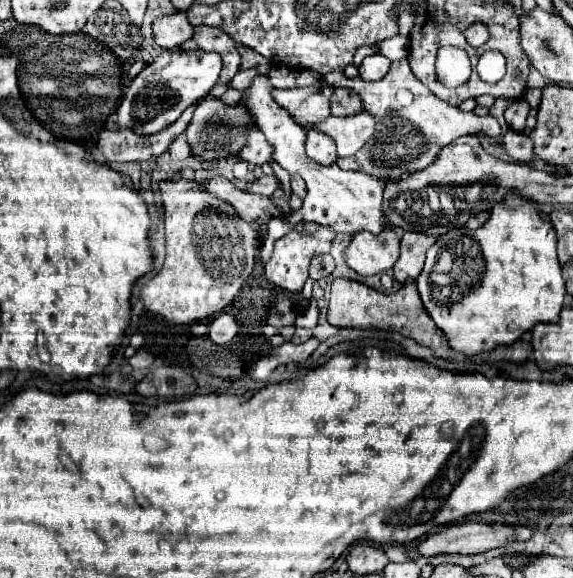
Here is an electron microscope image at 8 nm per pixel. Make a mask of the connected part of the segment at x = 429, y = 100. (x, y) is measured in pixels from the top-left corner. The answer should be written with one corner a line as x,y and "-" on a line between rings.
408,59
392,63
388,75
374,83
366,83
360,77
348,79
340,71
326,75
324,81
330,87
343,87
356,91
362,101
362,111
376,117
376,133
374,133
376,145
372,145
374,151
372,153
358,151
354,157
338,159
336,163
342,169
376,175
380,181
398,181
402,175
408,175
410,171
420,171
428,167
432,161
436,161
442,147
454,143
462,135
484,133
492,139
500,135
500,125
496,119
478,117
472,111
464,113
458,107
434,97
432,91
426,89
426,85
420,83
416,75
410,71

